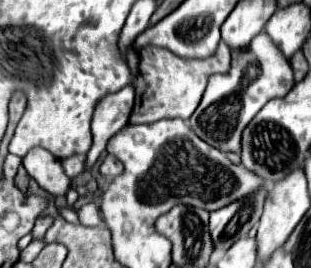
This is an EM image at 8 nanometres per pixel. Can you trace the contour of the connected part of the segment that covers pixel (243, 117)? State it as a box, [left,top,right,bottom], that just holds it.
[189,33,293,153]

